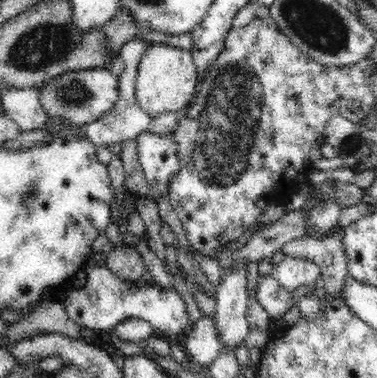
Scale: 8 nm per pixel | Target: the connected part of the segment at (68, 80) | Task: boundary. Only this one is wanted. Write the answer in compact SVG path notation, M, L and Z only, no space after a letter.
M113 69L70 70L53 78L45 79L37 87L43 111L51 117L59 117L73 125L97 122L105 112L109 112L119 94L119 79Z

